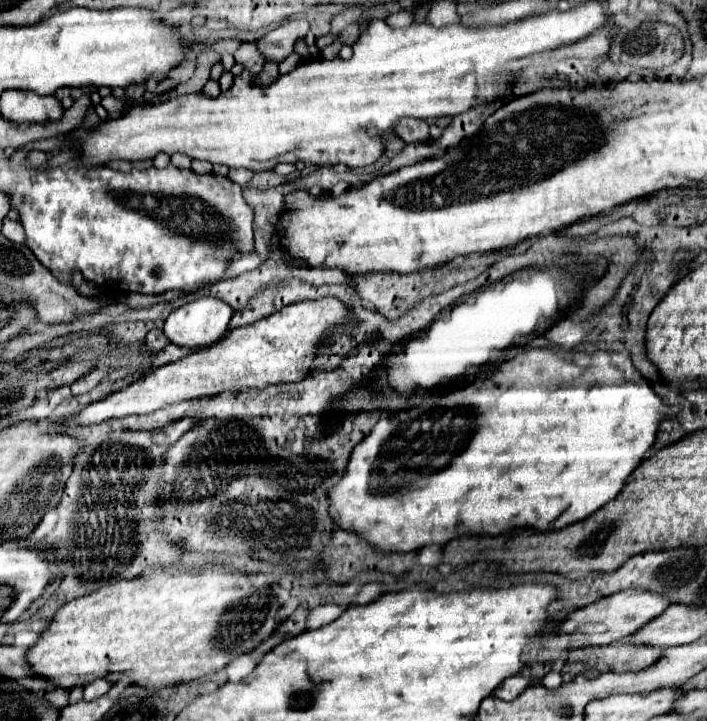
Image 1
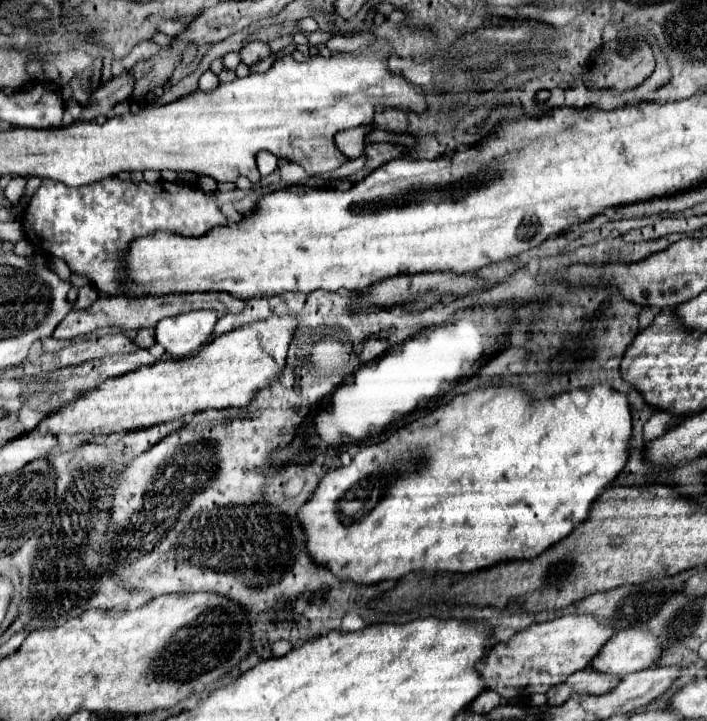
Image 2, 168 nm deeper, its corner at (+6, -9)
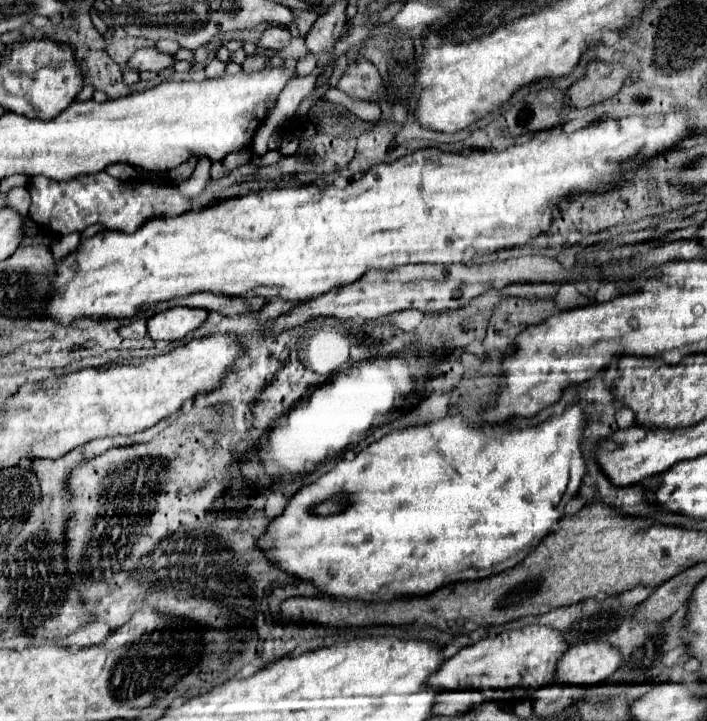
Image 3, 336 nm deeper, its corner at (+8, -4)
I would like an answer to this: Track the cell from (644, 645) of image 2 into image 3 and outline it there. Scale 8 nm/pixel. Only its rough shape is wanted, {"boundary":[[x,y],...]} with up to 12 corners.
{"boundary":[[604,642],[570,646],[554,684],[594,686],[620,666]]}

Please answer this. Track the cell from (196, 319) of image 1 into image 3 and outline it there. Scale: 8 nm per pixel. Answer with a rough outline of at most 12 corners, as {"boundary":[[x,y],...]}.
{"boundary":[[174,306],[148,318],[152,340],[182,340],[206,310]]}

